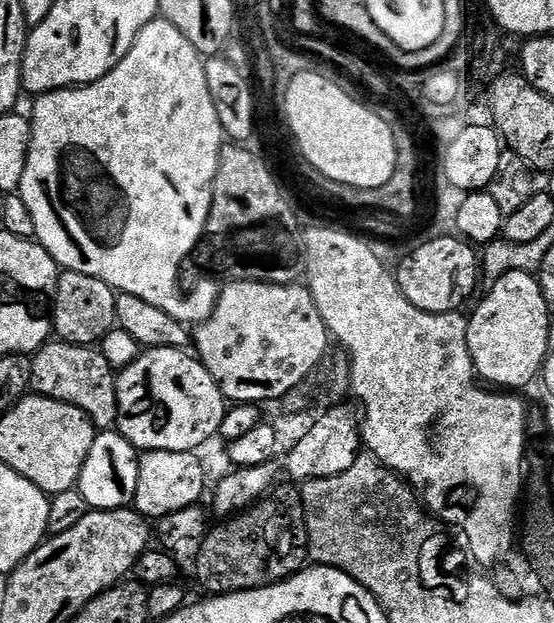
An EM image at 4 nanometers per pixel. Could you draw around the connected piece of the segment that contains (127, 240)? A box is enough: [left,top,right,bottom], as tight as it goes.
[18,18,226,326]

